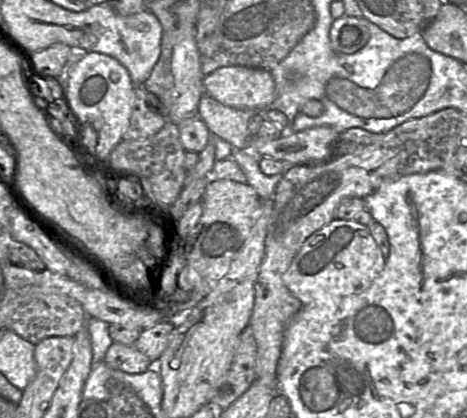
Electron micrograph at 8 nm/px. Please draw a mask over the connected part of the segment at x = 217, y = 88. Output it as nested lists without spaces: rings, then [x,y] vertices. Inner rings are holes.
[[[247,66],[222,67],[204,77],[205,94],[236,109],[262,111],[276,98],[270,70]]]

